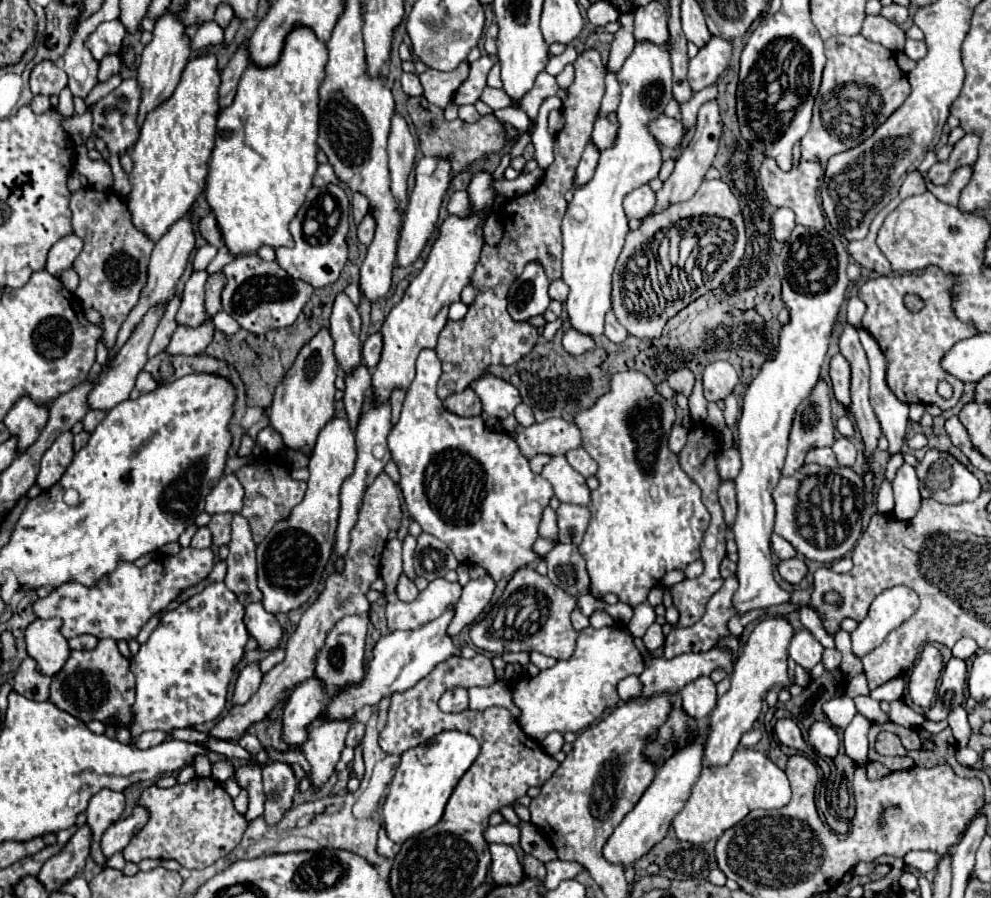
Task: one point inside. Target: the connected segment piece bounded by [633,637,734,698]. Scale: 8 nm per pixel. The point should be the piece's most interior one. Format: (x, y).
(660, 675)

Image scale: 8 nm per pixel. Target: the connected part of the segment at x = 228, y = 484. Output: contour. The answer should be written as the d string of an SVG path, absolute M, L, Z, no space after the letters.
M234 474L222 476L220 482L206 496L204 512L208 512L208 514L240 512L242 510L242 498L244 498L244 488L238 482L238 478Z

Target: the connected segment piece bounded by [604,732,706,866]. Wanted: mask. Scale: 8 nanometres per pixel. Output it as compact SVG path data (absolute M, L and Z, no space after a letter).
M706 732L694 734L690 738L690 744L686 744L686 748L680 748L676 754L672 754L666 760L666 764L662 764L662 768L658 768L650 788L644 792L644 796L634 806L634 810L620 822L620 826L614 830L614 834L606 842L606 848L604 848L606 860L610 860L612 864L630 866L632 862L642 858L654 844L658 844L666 836L672 818L684 808L684 804L692 792L692 786L696 784L696 780L700 776L704 740L706 740Z

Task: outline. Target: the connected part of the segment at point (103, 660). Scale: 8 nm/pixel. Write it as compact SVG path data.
M98 640L94 650L72 650L64 668L52 678L50 702L82 722L100 720L106 726L118 722L130 728L130 720L134 720L134 690L136 680L130 672L130 660L118 652L116 640Z

